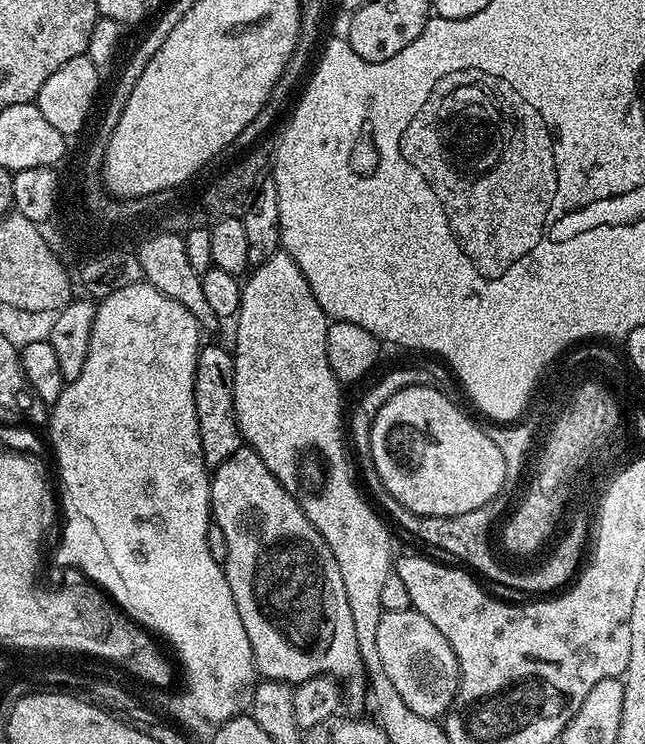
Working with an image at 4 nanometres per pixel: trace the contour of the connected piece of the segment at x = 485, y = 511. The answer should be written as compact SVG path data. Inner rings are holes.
M392 368L381 380L374 381L361 394L360 401L353 406L352 420L350 416L350 448L354 453L354 460L358 465L359 475L362 477L363 487L367 489L371 499L379 505L383 515L393 525L396 523L402 531L409 532L412 536L417 536L422 543L429 544L432 548L441 548L446 555L453 556L453 558L448 558L467 566L469 569L475 570L481 577L487 578L489 581L492 581L495 576L499 576L498 584L500 585L504 580L504 576L508 576L508 574L500 572L500 569L496 568L492 560L489 560L488 548L485 547L485 541L490 536L488 523L492 520L492 511L498 506L496 500L491 500L482 506L478 506L478 510L470 510L466 514L458 514L457 516L419 516L410 510L406 510L406 506L402 506L395 500L390 494L390 490L386 490L382 486L382 478L378 478L378 470L374 470L374 458L370 454L370 430L374 426L374 418L378 414L378 410L382 406L386 406L386 402L390 398L394 398L394 394L398 394L398 390L409 388L415 384L431 385L432 383L431 371L425 370L423 372L420 368Z

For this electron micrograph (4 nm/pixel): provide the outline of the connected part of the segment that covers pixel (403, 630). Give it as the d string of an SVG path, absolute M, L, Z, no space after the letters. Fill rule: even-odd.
M411 610L384 611L378 622L378 658L382 658L382 670L386 670L390 682L394 682L398 689L398 695L406 701L410 710L414 710L414 714L422 714L422 718L439 721L448 711L460 685L460 667L450 642L442 638L438 626L433 626L428 619L422 618L422 614Z

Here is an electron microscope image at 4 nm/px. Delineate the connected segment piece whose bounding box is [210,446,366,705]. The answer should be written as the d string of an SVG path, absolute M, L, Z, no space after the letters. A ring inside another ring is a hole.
M242 446L226 462L222 462L211 473L212 482L212 519L222 530L226 538L226 562L223 564L226 582L230 582L230 594L234 594L234 606L238 606L238 618L242 618L242 626L246 626L246 638L250 638L250 646L254 654L257 673L266 680L282 680L293 686L306 682L315 676L331 676L333 680L342 682L342 692L352 704L364 704L366 700L366 677L362 654L358 650L358 634L354 634L354 618L350 618L350 602L346 602L346 586L342 586L342 574L338 574L338 562L334 562L334 554L330 554L330 546L318 534L318 530L306 518L300 504L285 488L266 470L266 462L258 458L258 454L247 446Z

